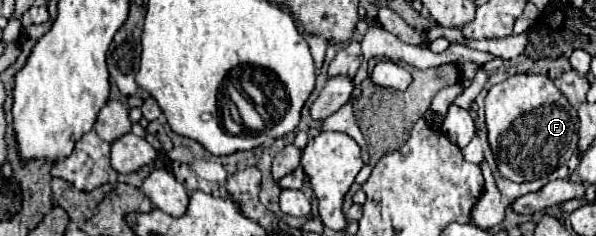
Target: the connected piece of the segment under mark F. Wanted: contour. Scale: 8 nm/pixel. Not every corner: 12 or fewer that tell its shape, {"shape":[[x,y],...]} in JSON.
{"shape":[[543,75],[485,97],[501,177],[551,175],[577,151],[577,111]]}

